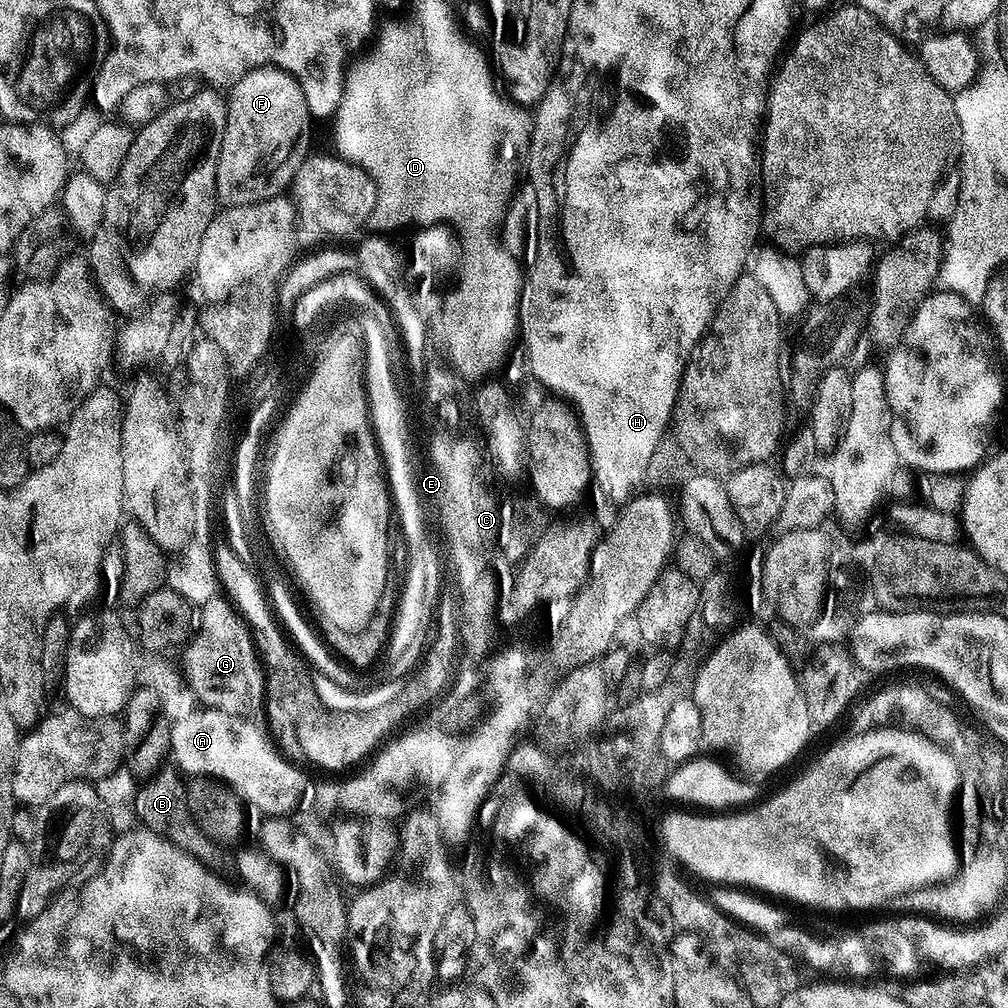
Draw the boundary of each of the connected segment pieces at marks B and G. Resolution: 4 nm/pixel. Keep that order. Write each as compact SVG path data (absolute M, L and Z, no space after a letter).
M164 766L152 773L136 789L136 819L148 831L164 836L171 844L186 850L209 866L220 866L224 856L213 837L202 831L187 805L186 780L175 767Z
M217 594L199 605L198 623L183 652L187 690L205 709L251 717L265 707L265 671L249 626L232 600Z

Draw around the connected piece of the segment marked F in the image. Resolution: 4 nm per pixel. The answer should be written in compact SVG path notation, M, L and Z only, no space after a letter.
M266 67L250 70L229 92L222 154L218 154L216 199L224 208L275 201L288 191L296 171L310 155L314 117L306 106L302 86L280 68Z

